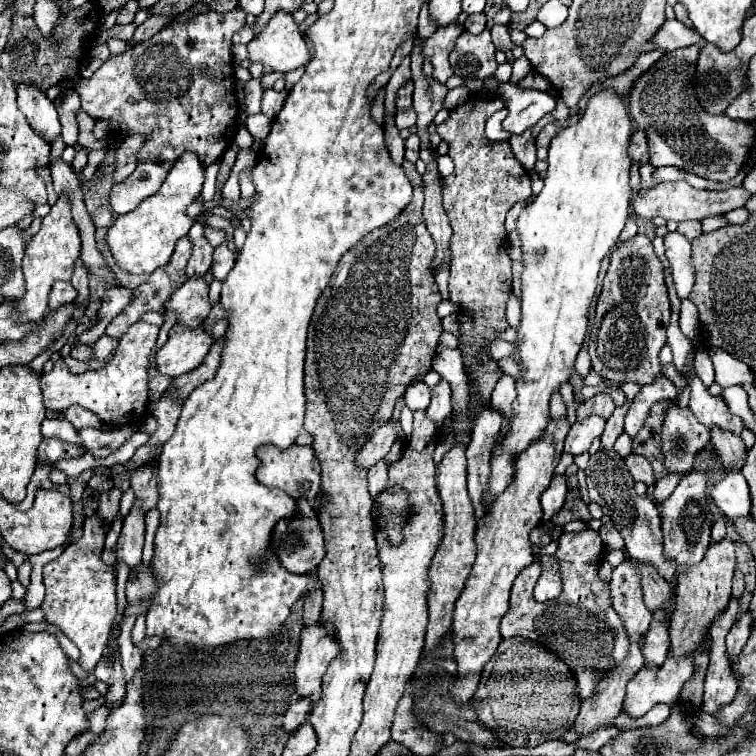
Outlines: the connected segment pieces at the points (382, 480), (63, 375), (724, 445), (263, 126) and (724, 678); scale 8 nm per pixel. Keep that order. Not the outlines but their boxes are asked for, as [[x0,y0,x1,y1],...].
[[368,461,388,501],[40,321,160,425],[710,429,746,471],[246,113,272,139],[702,599,739,715]]

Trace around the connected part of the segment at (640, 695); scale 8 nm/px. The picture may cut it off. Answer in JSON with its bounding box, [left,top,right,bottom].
[622,651,694,719]

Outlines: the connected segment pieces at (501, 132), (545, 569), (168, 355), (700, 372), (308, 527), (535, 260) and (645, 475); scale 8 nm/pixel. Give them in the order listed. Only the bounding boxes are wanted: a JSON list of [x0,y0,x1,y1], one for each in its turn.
[[485,108,510,141],[534,555,562,601],[156,325,212,377],[694,351,714,386],[272,499,326,575],[482,89,632,509],[626,453,656,485]]

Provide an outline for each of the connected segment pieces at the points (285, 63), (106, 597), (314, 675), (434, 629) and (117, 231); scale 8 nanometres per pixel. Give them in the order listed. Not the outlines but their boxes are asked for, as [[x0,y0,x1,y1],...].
[[248,11,310,73],[42,515,116,673],[296,621,340,703],[424,445,476,651],[106,153,204,275]]

